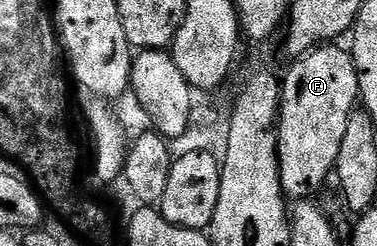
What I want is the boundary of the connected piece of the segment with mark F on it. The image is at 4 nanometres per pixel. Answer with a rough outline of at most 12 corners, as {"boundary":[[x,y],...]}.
{"boundary":[[350,50],[281,79],[279,172],[303,201],[332,178],[360,102]]}

